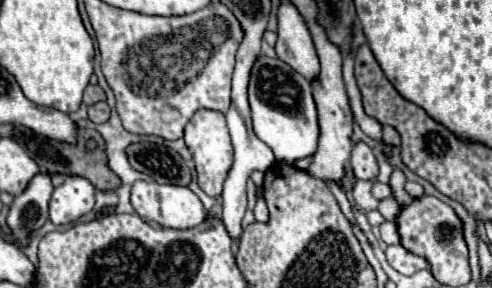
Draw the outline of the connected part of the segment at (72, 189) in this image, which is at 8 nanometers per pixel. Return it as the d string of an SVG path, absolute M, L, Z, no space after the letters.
M67 176L65 182L53 190L53 196L49 200L49 220L53 224L69 224L91 212L93 206L93 184L79 176Z

